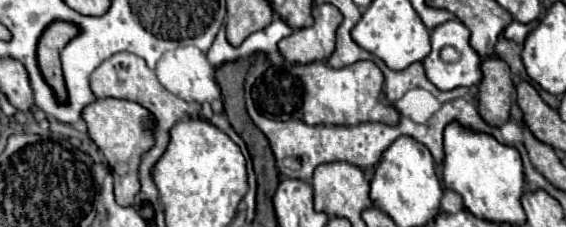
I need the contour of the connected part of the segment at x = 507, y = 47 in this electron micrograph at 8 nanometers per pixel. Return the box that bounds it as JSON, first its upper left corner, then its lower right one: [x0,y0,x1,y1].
[496,37,532,83]

